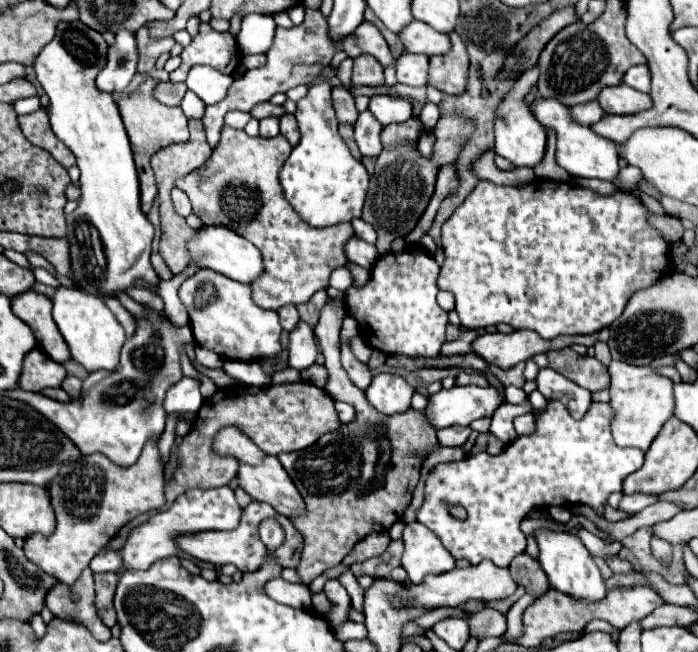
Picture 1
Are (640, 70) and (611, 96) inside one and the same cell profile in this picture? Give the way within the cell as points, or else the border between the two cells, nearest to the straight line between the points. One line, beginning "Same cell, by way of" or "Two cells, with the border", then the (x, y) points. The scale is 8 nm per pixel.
Two cells, with the border (623, 82), (626, 85), (629, 85), (630, 87), (633, 87), (634, 89), (641, 91), (642, 93), (651, 94)

